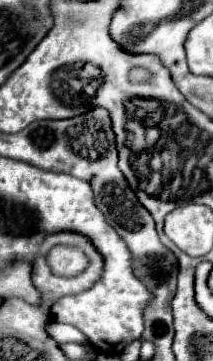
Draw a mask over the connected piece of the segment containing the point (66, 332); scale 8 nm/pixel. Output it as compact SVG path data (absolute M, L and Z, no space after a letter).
M54 321L54 323L50 323L48 331L50 331L50 337L54 337L58 343L86 343L88 341L86 335L80 329L76 329L74 325Z

